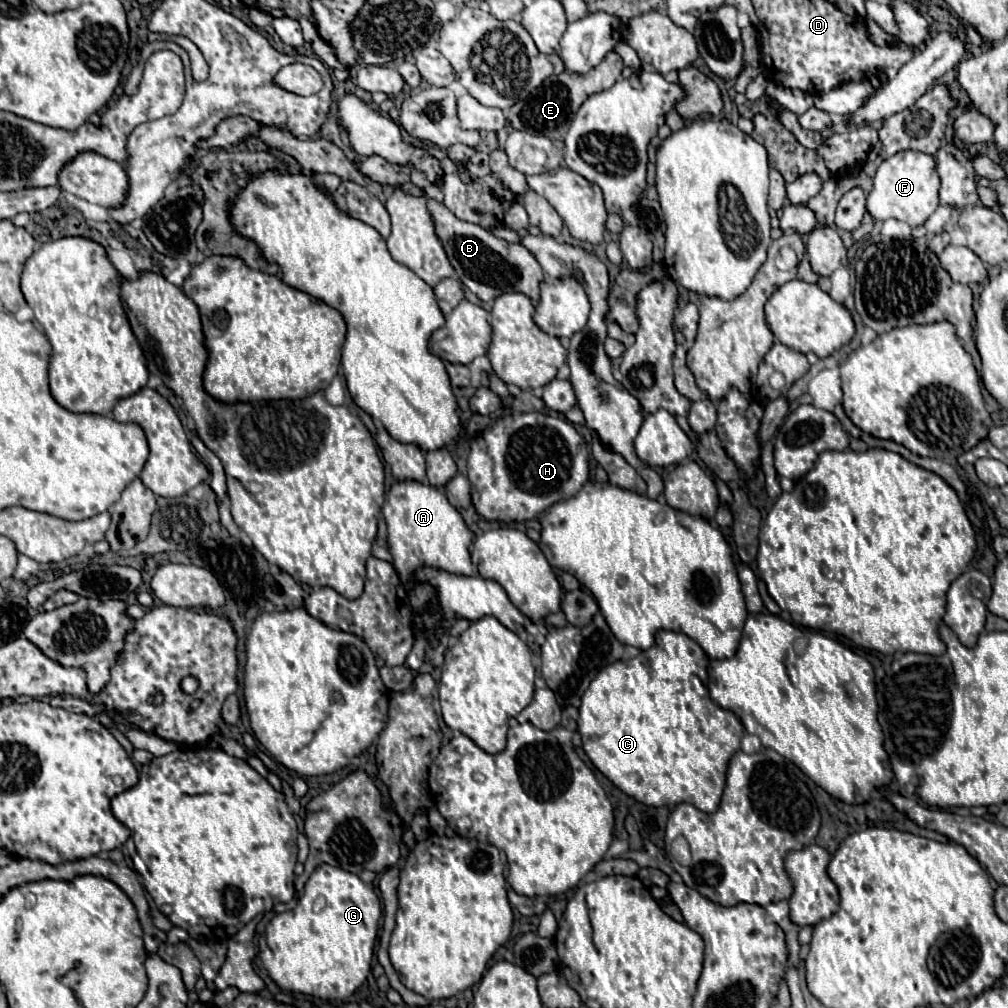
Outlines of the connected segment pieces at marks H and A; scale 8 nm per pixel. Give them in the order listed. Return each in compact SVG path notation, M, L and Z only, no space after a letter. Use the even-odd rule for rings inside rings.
M507 413L483 431L471 445L467 477L473 485L471 497L479 515L495 521L527 521L541 517L553 503L571 499L589 479L589 451L575 427L559 417L545 413Z
M397 481L387 493L383 505L383 515L387 521L387 541L393 557L393 567L403 583L409 583L415 569L433 567L449 573L477 575L477 567L471 563L469 545L473 533L465 525L461 513L451 507L443 491L437 487L417 483L417 481Z

